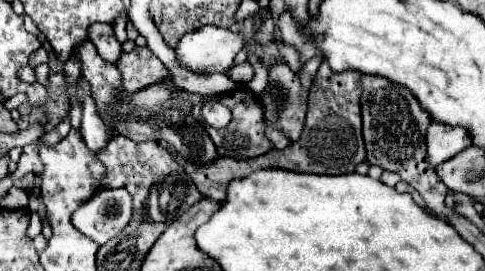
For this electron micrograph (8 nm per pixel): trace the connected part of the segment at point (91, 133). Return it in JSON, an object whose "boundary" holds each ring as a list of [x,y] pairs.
{"boundary":[[[87,95],[83,99],[83,119],[81,119],[81,137],[83,141],[87,143],[87,149],[97,153],[101,151],[105,145],[107,145],[107,139],[109,139],[109,133],[103,125],[103,121],[99,119],[97,115],[97,107],[95,107],[95,101],[91,95]]]}

